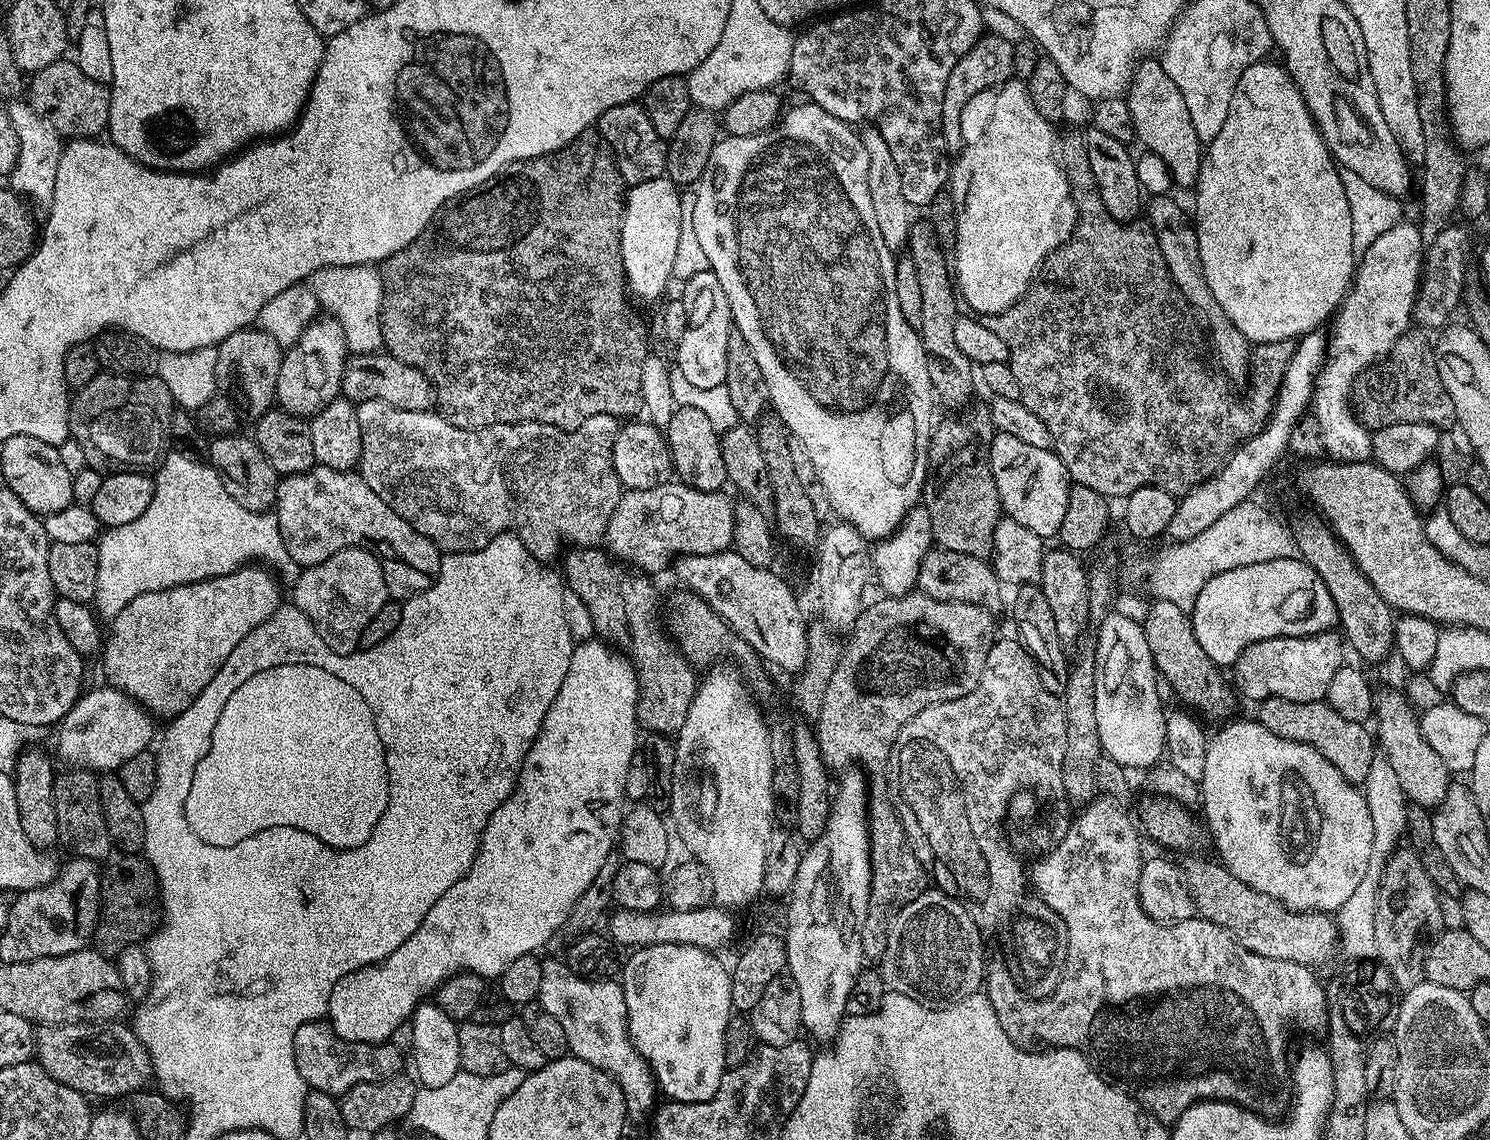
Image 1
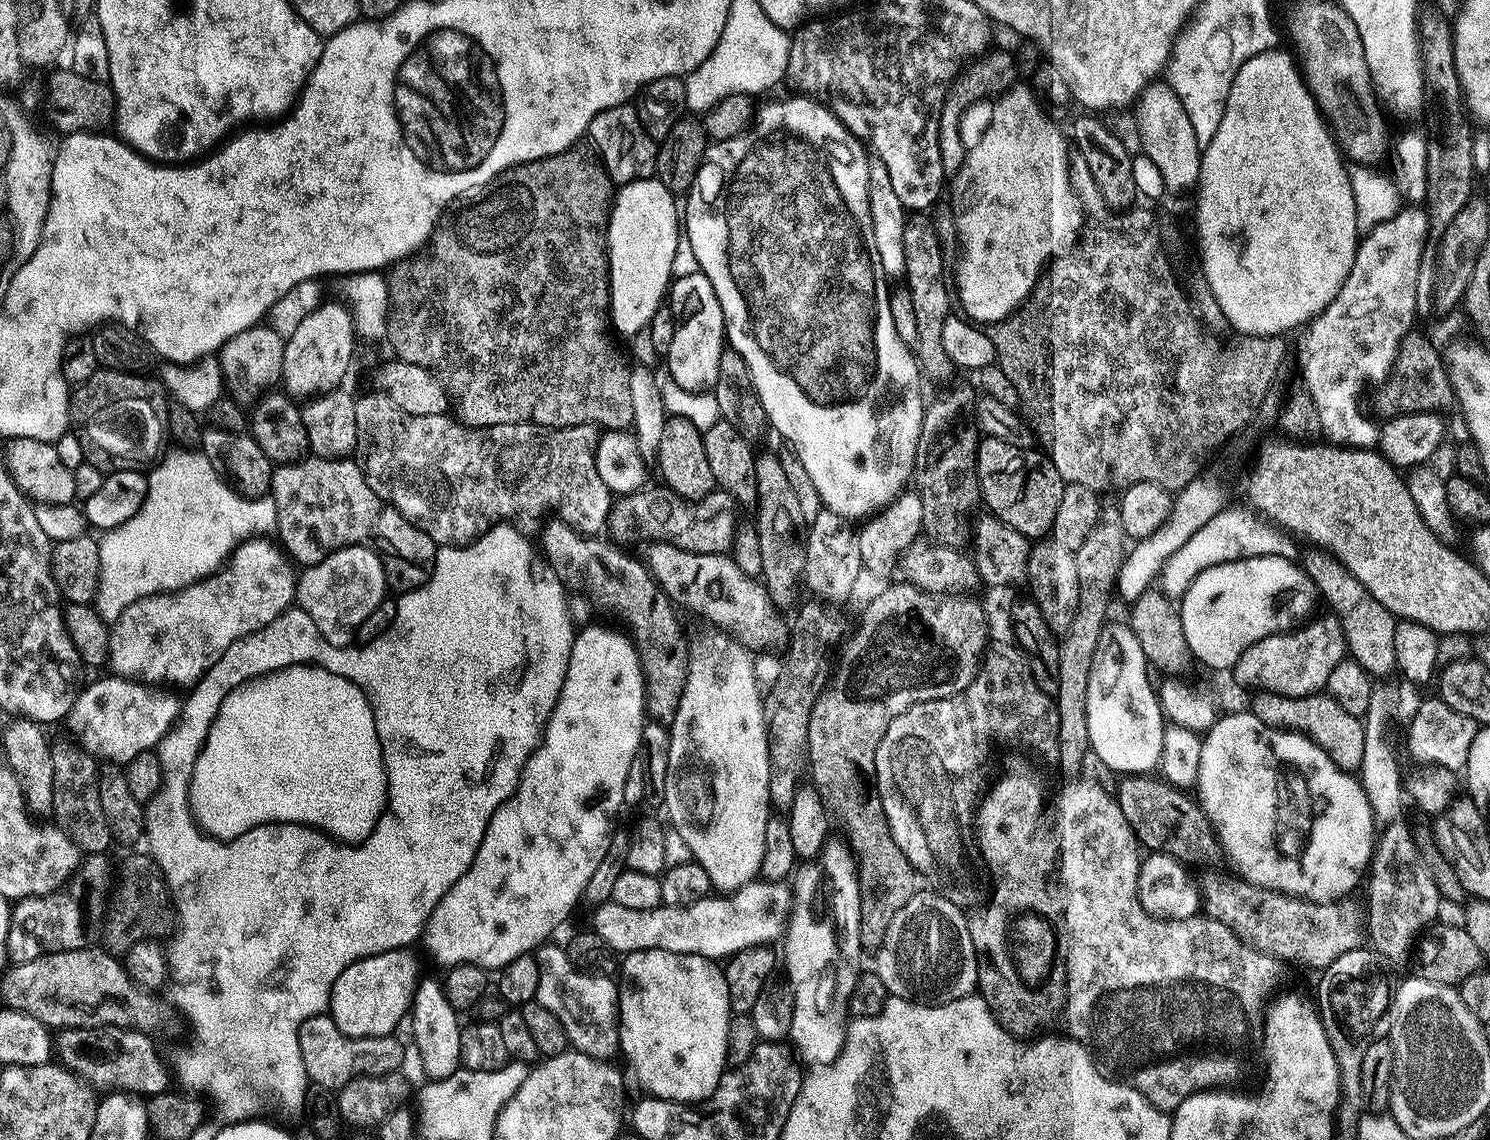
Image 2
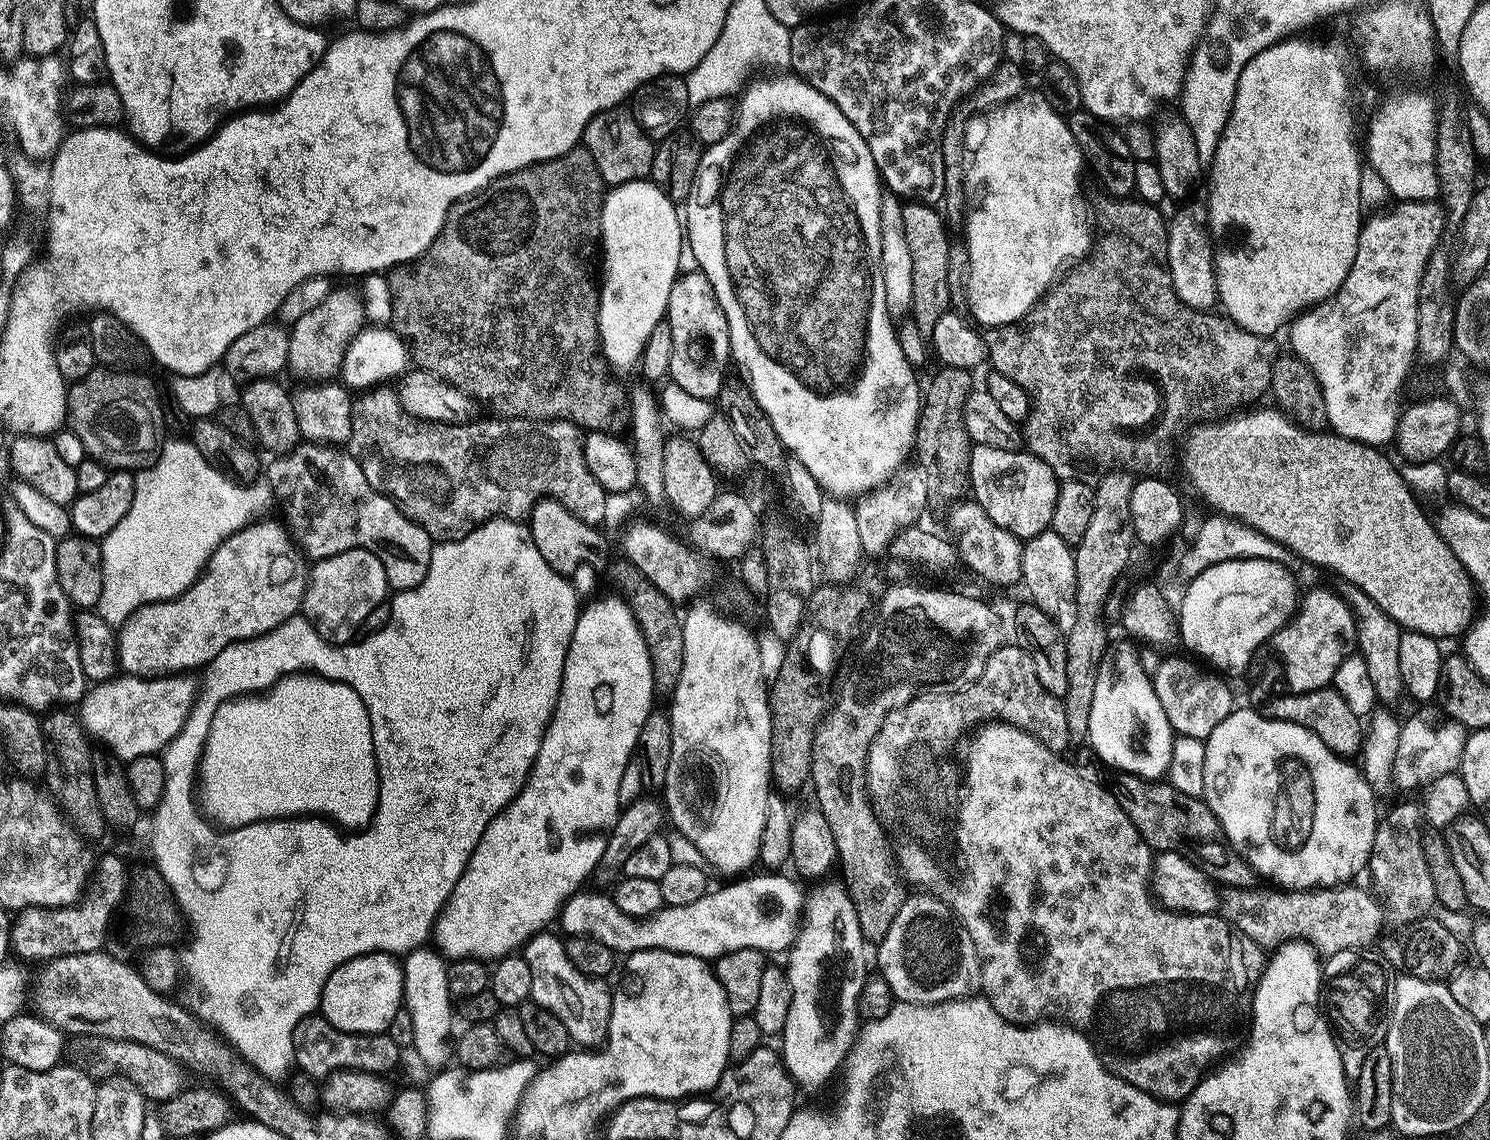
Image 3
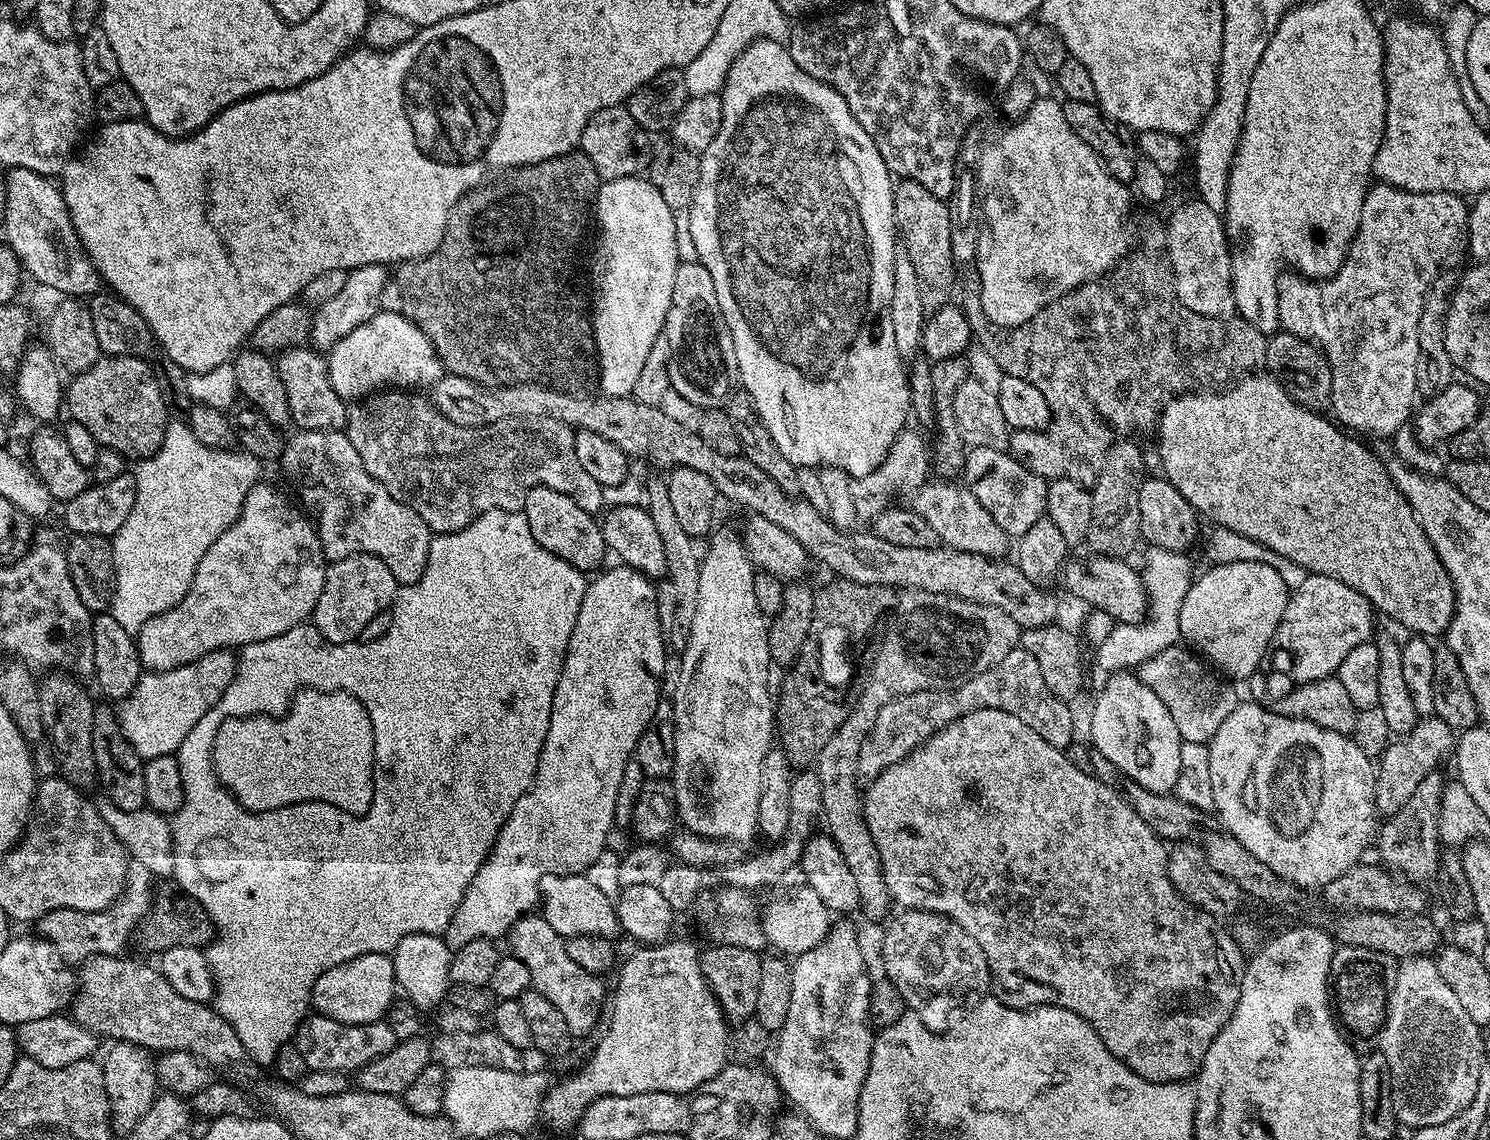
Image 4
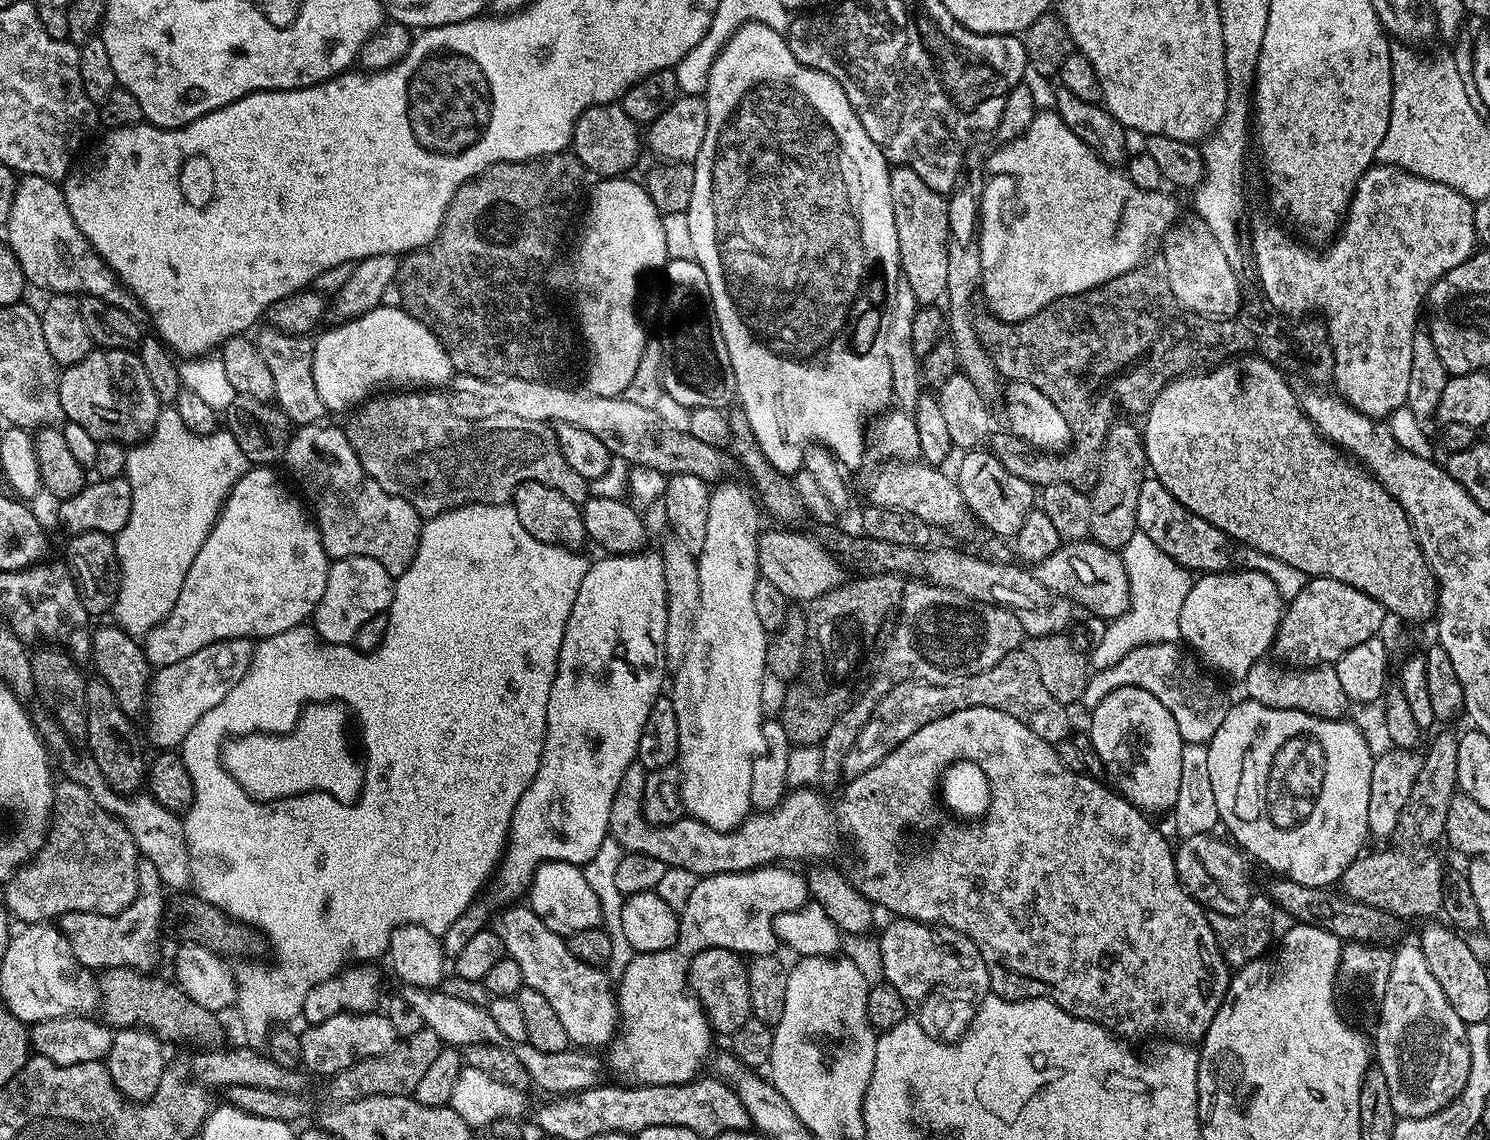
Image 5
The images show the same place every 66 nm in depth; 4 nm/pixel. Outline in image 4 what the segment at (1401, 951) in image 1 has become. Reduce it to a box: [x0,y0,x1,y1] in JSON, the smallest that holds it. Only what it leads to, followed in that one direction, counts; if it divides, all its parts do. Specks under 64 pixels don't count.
[1374,771,1446,886]

